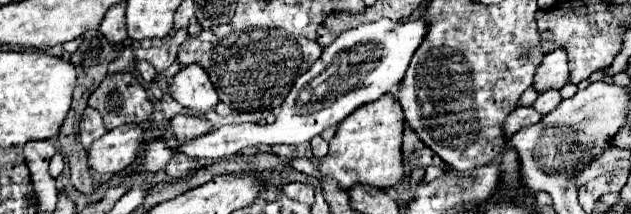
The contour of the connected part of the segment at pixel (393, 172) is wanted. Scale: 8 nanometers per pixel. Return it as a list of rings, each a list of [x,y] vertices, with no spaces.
[[[384,95],[372,105],[362,105],[352,113],[352,117],[346,117],[338,129],[336,135],[330,139],[330,153],[326,157],[298,157],[290,161],[290,165],[296,171],[302,171],[306,175],[318,177],[320,181],[336,181],[340,189],[348,191],[352,185],[372,185],[378,189],[394,187],[402,175],[402,153],[400,153],[400,133],[404,125],[404,113],[396,97]]]

